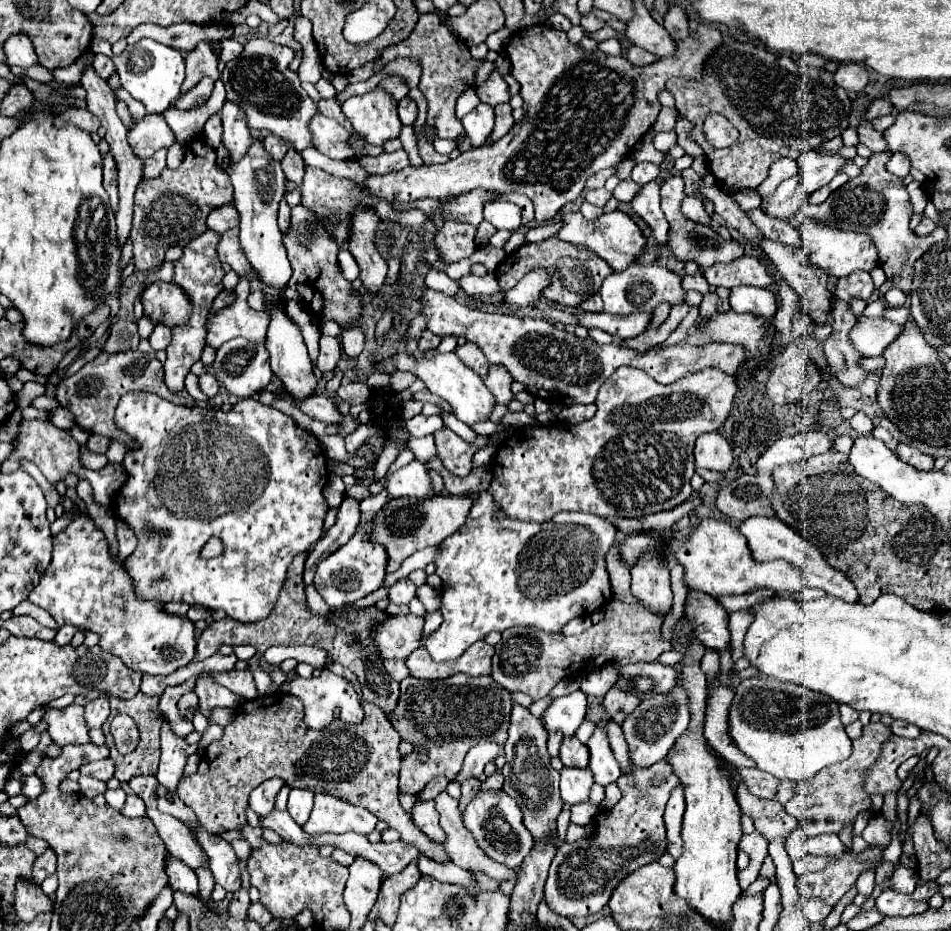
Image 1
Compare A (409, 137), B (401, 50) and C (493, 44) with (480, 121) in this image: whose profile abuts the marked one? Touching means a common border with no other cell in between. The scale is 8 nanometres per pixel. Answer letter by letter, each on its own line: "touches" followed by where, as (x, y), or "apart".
A: apart
B: touches (463, 127)
C: apart

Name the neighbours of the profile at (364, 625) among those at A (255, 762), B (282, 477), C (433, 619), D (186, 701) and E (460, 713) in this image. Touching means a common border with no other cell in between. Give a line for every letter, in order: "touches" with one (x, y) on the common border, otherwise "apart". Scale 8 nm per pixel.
A: touches (374, 703)
B: touches (277, 595)
C: apart
D: apart
E: touches (398, 698)

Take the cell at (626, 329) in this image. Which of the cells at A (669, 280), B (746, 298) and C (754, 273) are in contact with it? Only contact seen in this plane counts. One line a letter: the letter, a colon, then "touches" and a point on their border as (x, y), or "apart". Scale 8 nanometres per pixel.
A: touches (626, 314)
B: apart
C: apart

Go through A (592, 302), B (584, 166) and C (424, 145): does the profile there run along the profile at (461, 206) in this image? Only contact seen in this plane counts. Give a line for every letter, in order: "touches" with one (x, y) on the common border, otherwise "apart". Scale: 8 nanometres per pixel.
A: apart
B: touches (477, 188)
C: apart

